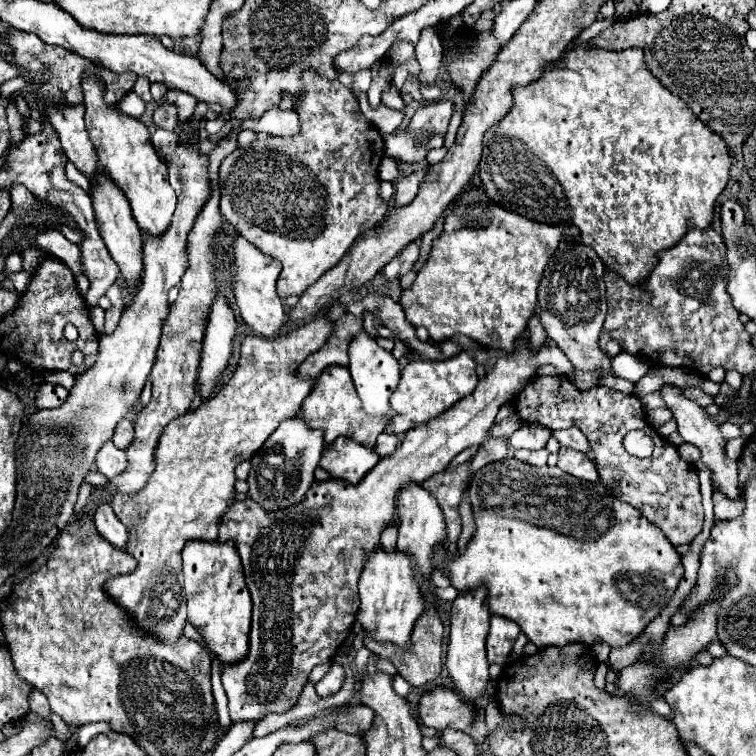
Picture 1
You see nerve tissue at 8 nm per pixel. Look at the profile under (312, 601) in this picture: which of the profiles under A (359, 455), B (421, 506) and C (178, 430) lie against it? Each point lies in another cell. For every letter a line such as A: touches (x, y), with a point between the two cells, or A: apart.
A: touches (360, 480)
B: touches (399, 491)
C: touches (220, 520)

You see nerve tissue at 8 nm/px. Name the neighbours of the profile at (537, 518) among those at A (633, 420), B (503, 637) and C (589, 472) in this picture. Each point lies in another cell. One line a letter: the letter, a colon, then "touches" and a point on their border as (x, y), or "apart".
A: touches (638, 511)
B: touches (509, 619)
C: touches (574, 476)

